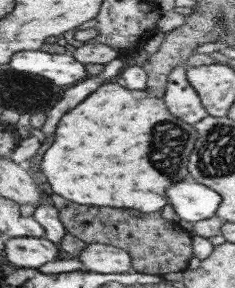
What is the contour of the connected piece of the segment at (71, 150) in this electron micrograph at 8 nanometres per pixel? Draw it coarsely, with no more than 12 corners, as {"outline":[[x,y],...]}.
{"outline":[[116,80],[68,112],[44,174],[88,206],[158,213],[198,129]]}

